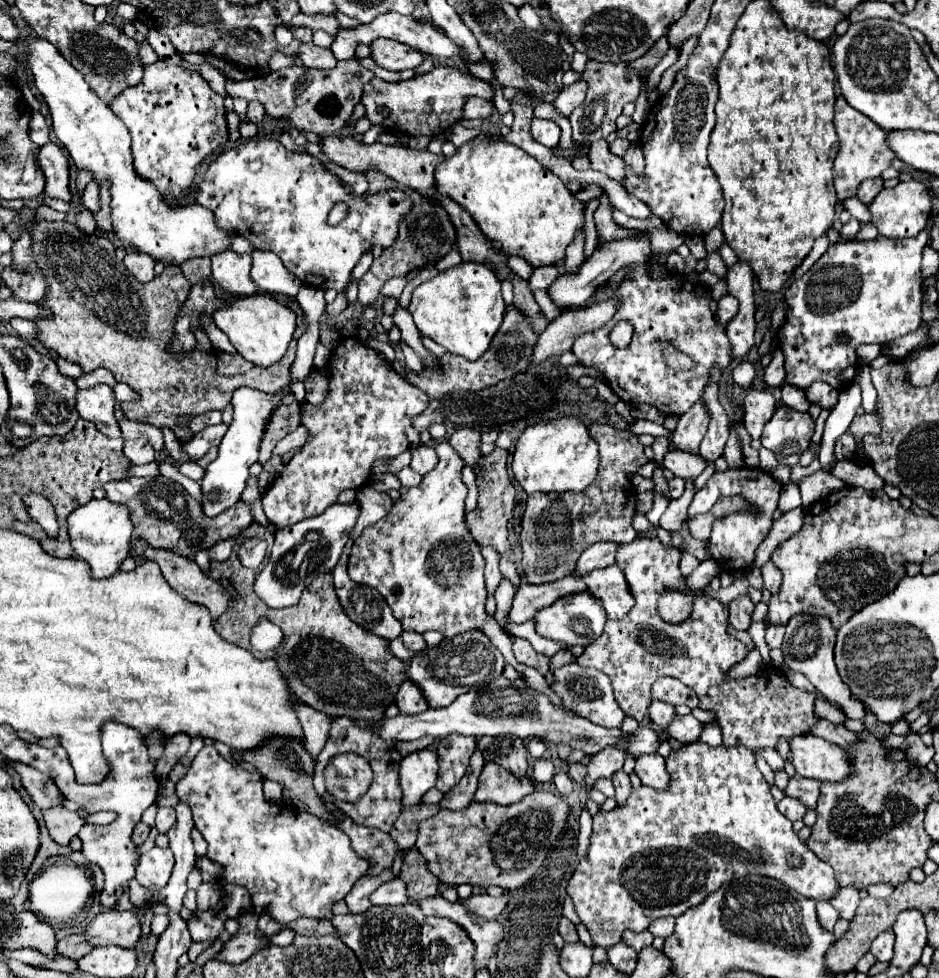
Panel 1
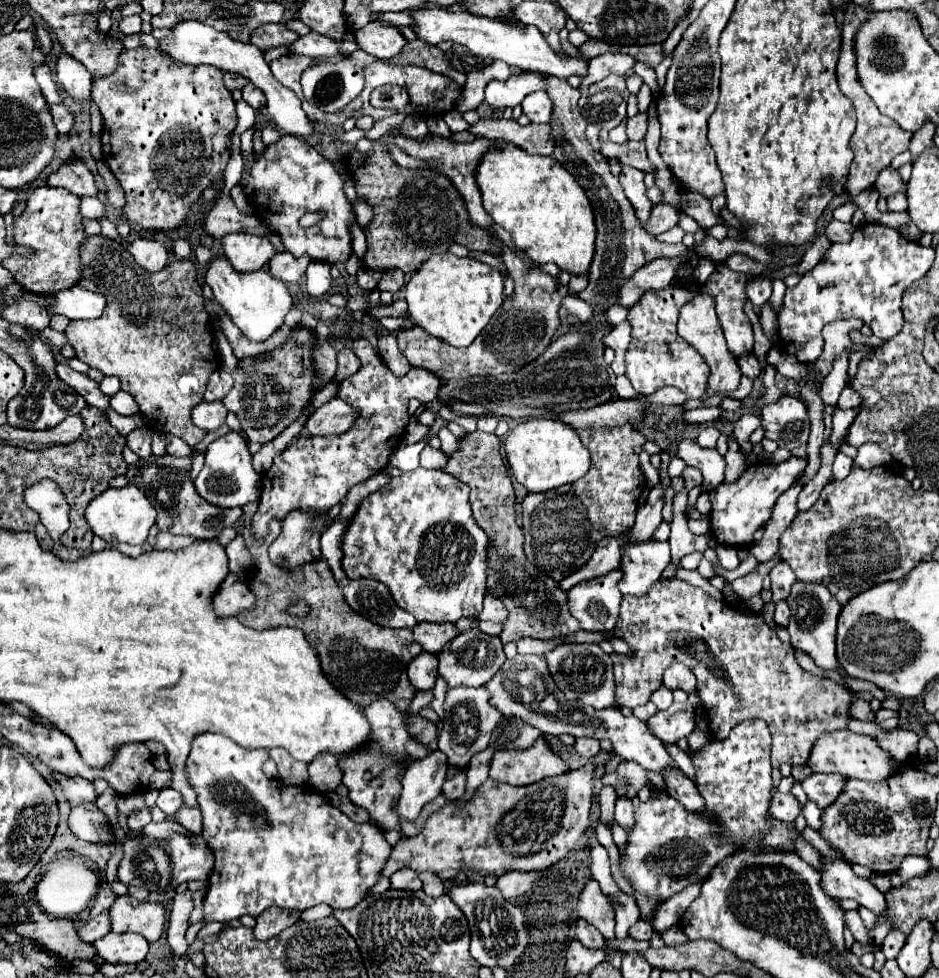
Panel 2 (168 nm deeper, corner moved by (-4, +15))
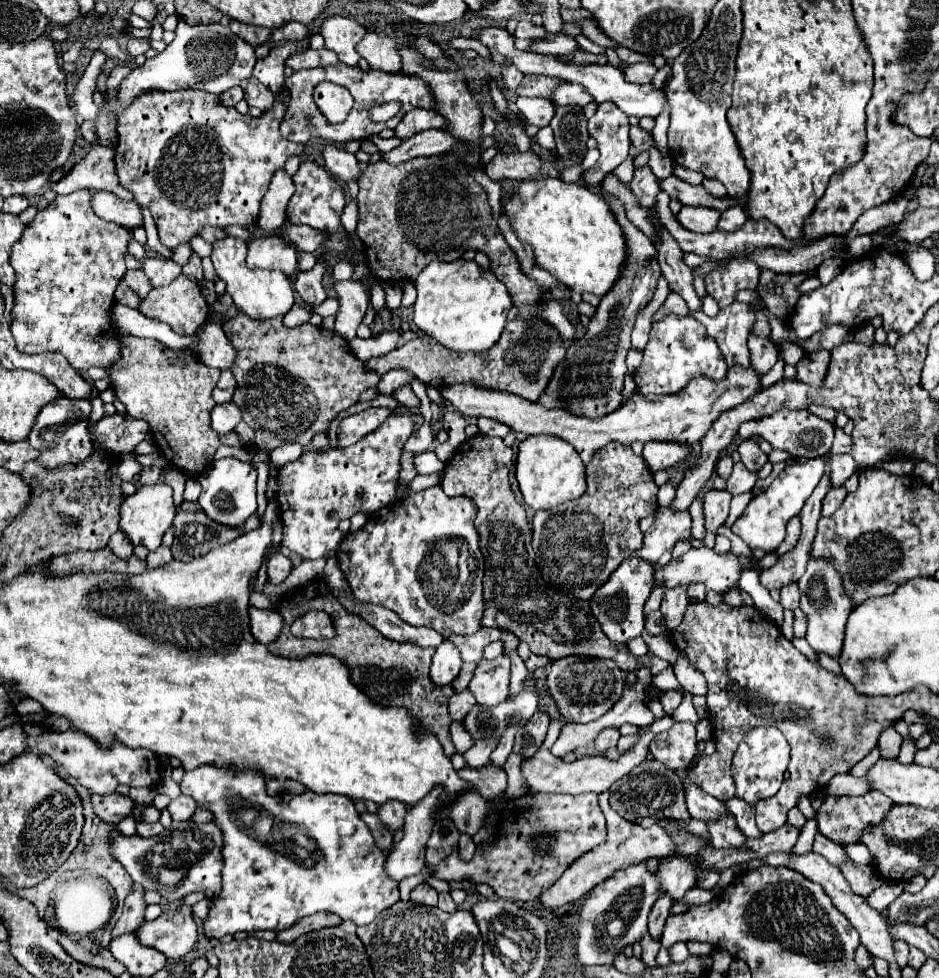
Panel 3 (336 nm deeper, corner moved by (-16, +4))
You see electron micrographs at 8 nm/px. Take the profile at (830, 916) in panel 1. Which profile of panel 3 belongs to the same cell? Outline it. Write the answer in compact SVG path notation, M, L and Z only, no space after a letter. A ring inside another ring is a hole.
M885 881L867 897L867 901L871 908L881 912L887 908L903 891L903 882Z

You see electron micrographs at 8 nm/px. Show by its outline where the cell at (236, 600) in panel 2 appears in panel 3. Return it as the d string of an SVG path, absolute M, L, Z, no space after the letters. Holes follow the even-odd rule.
M248 606L248 614L250 614L250 632L260 644L272 642L284 624L284 620L272 608L264 610L256 606Z

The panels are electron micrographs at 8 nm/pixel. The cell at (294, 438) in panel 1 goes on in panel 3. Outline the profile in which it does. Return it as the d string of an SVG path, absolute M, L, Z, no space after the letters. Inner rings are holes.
M368 408L342 418L338 422L338 448L352 446L364 436L368 436L388 418L388 412L390 412L388 408Z

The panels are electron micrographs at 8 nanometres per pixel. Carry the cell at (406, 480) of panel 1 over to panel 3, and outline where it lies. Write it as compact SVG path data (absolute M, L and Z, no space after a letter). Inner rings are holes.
M434 452L418 454L414 458L414 464L416 464L418 474L432 474L432 472L442 472L444 470L444 462L440 462Z

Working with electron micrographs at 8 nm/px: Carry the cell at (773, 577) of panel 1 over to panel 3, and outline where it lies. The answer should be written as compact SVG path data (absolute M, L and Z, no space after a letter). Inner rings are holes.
M788 584L786 588L780 590L780 604L784 608L798 608L800 602L800 592L798 592L798 584Z

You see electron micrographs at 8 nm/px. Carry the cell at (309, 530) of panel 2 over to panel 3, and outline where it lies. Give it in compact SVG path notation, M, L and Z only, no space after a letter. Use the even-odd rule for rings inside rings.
M274 554L268 560L268 580L272 584L280 584L292 570L292 560L282 554Z

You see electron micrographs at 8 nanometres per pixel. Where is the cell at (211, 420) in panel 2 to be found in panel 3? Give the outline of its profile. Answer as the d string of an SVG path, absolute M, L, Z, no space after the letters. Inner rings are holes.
M232 402L216 404L212 410L212 430L216 434L232 432L240 420L242 420L242 414L236 408L236 404L232 404Z

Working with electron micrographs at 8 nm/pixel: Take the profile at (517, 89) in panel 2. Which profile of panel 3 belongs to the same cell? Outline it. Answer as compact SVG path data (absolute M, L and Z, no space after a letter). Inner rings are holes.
M562 82L552 90L550 100L554 102L554 106L586 106L588 102L592 102L592 96L588 94L588 90L580 84L572 84L572 82Z

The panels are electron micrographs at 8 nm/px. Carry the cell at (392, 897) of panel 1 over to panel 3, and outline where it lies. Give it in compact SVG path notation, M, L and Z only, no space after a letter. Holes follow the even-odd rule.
M422 882L410 892L410 900L416 904L424 904L424 906L436 906L438 904L438 892L430 884Z

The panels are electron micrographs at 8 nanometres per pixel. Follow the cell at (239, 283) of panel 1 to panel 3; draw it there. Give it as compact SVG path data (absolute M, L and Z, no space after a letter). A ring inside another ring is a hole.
M250 240L246 264L248 268L280 270L292 276L298 268L298 252L288 244L280 244L280 240Z

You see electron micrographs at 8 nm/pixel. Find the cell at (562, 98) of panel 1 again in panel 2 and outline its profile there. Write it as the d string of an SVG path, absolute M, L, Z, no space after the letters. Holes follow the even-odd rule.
M604 53L588 61L588 75L582 79L582 87L590 87L596 81L602 81L604 77L618 73L626 75L634 67L636 59L628 57L626 53Z

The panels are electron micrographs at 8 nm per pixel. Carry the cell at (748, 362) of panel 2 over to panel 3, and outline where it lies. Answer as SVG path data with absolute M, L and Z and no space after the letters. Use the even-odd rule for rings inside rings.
M748 340L750 348L750 362L752 370L758 372L760 376L768 374L768 370L776 364L778 360L778 350L772 340Z

